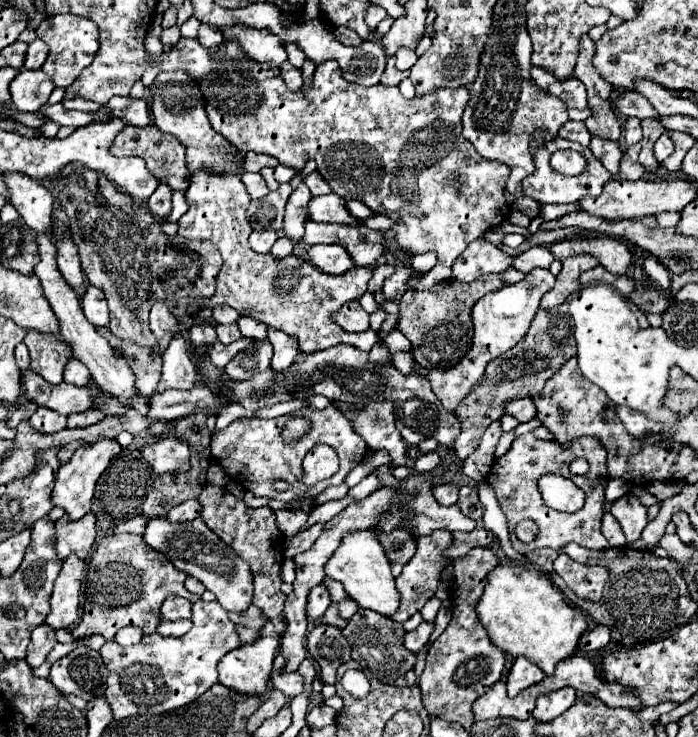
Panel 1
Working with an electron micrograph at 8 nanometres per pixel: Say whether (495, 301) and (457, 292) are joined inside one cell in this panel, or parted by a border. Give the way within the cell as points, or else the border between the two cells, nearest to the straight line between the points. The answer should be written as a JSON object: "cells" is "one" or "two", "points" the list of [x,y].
{"cells":"two","points":[[469,351],[473,347],[474,326],[471,318],[473,306],[485,294],[496,292],[511,284],[516,284],[523,280],[526,275]]}

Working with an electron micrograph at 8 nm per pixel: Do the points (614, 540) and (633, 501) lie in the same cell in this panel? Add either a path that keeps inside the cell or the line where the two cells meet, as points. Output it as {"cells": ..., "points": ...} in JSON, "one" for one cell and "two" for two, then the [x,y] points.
{"cells":"two","points":[[607,510],[617,519],[617,522],[619,522],[619,524],[621,525],[623,534],[626,538],[626,545]]}

